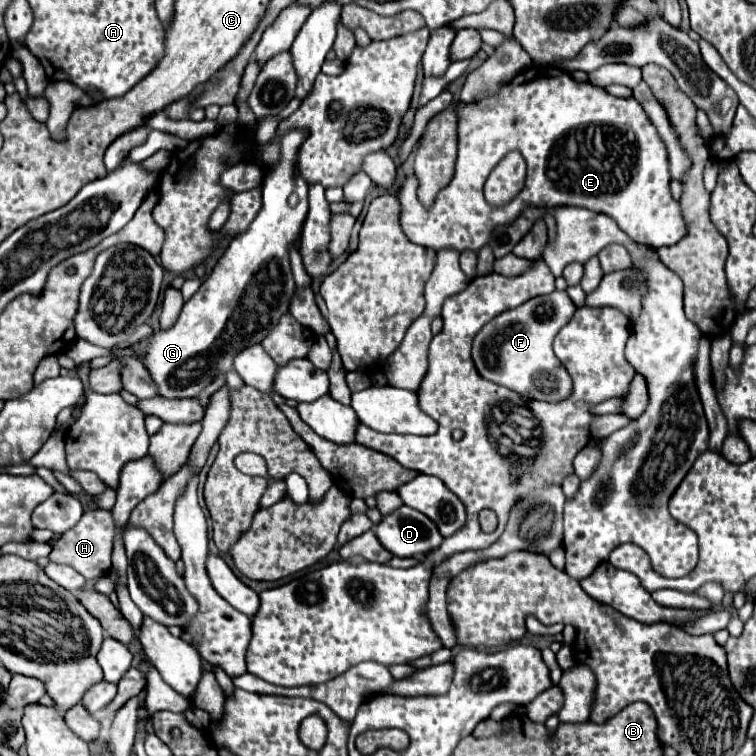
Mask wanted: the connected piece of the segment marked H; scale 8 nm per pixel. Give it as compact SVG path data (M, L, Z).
M89 509L89 511L83 513L81 521L73 529L69 529L63 535L55 535L53 537L53 543L51 543L53 551L51 551L49 559L53 563L61 563L61 565L73 567L85 579L99 579L101 575L105 575L109 571L115 531L117 531L117 525L115 525L115 519L113 519L113 511Z

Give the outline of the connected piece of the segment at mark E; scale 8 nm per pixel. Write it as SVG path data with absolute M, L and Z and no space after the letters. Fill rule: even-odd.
M531 65L529 69L521 71L511 83L501 87L497 95L485 97L477 103L459 101L457 143L459 151L455 161L455 175L449 185L437 193L437 199L429 211L421 203L417 203L415 189L419 183L416 177L407 178L399 189L401 225L409 241L417 245L431 247L435 251L446 248L479 251L483 245L489 243L495 227L512 223L527 207L559 205L585 207L589 211L615 217L615 221L631 239L637 239L637 243L645 243L653 249L673 245L685 235L685 223L681 217L679 202L669 193L671 177L667 167L665 145L659 139L655 127L649 123L641 105L633 97L621 99L607 93L603 87L579 83L559 67ZM511 151L523 153L523 159L527 161L527 181L521 193L509 205L493 209L483 199L481 187L485 185L485 179L489 177L491 169Z

